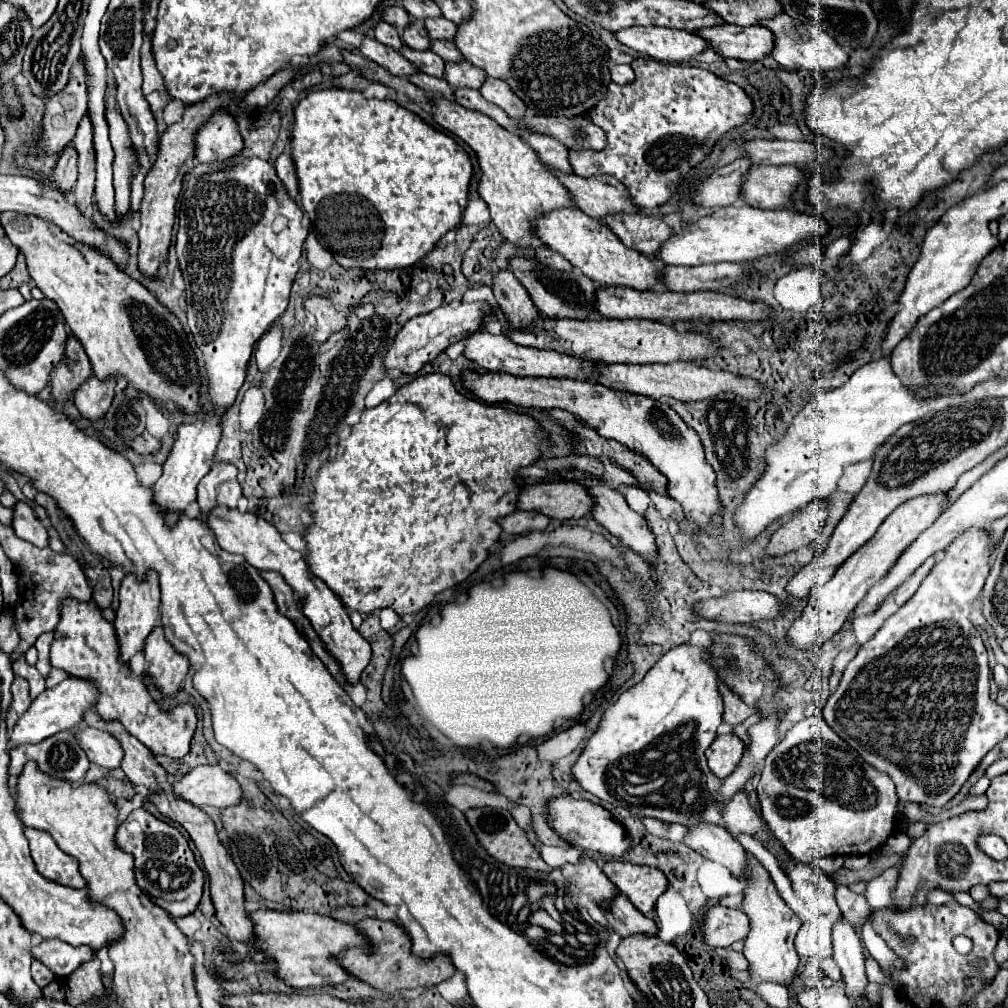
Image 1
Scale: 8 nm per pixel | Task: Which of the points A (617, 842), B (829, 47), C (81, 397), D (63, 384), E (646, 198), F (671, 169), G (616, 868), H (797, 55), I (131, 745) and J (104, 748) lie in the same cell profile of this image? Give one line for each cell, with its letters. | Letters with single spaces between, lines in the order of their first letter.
A
B H
C
D
E F
G
I
J

